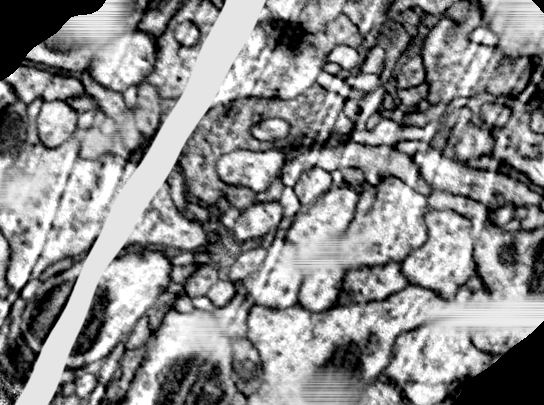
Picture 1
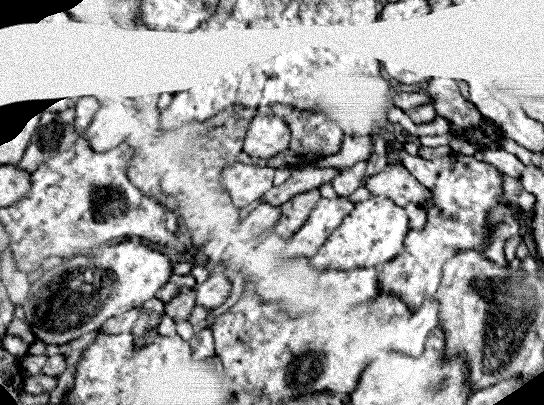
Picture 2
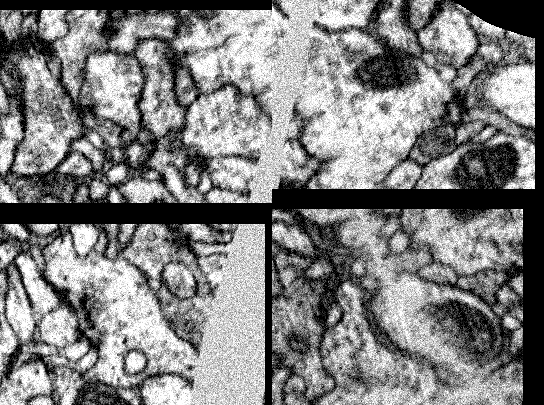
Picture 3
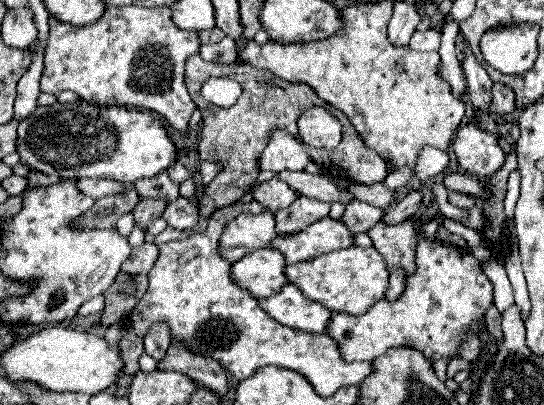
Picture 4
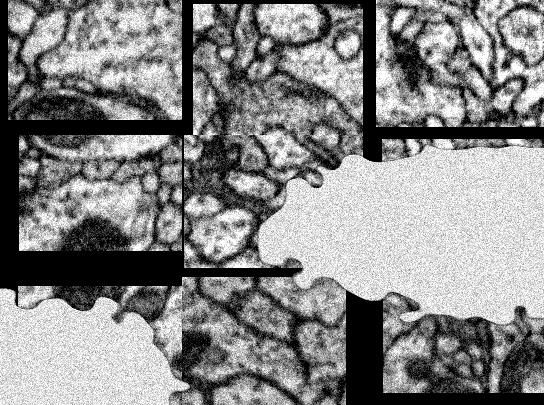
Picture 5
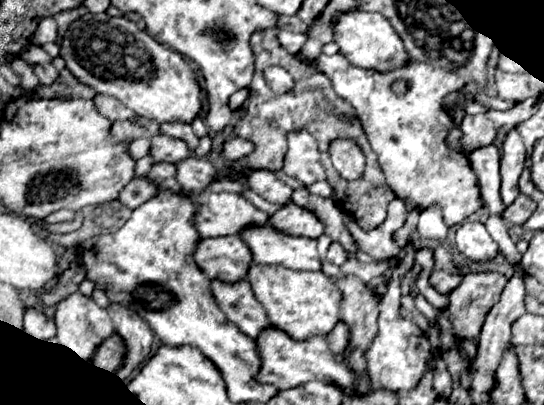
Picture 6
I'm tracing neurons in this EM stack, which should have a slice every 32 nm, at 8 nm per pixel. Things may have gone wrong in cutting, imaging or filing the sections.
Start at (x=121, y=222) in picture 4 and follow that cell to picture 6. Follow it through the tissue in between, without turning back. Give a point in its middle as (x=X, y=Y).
(x=139, y=149)

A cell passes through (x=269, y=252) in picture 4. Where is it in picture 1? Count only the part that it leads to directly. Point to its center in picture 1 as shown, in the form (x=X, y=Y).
(x=319, y=289)

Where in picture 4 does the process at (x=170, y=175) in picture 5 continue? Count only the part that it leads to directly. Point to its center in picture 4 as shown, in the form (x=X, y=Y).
(x=148, y=211)

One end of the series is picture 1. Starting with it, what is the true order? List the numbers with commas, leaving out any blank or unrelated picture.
1, 5, 3, 6, 2, 4

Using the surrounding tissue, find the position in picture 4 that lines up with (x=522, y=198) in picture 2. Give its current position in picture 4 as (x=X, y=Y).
(x=493, y=331)

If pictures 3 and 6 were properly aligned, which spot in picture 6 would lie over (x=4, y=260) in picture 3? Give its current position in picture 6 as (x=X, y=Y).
(x=514, y=206)

